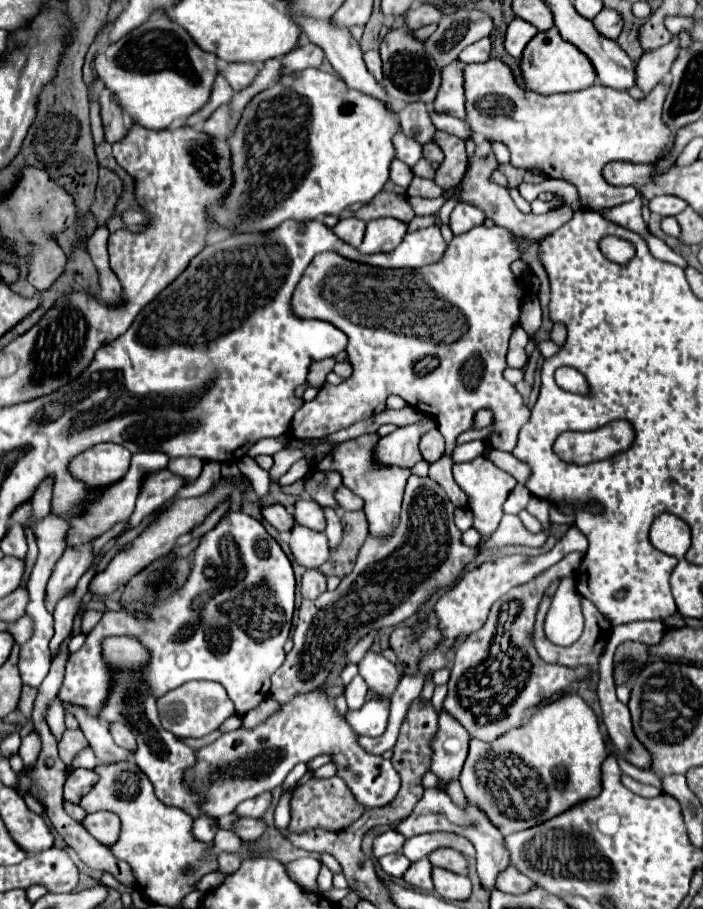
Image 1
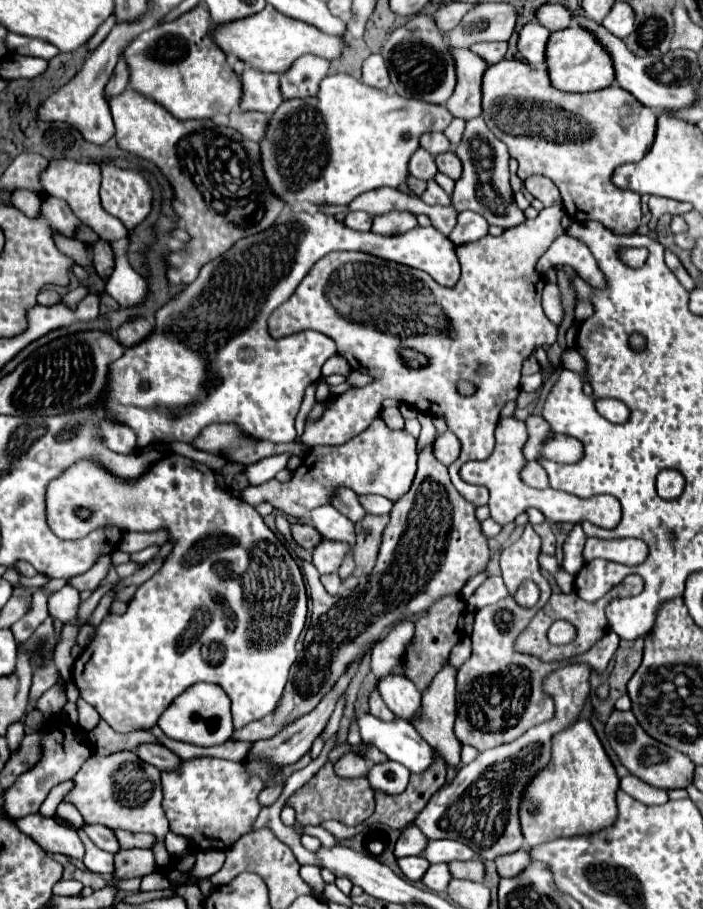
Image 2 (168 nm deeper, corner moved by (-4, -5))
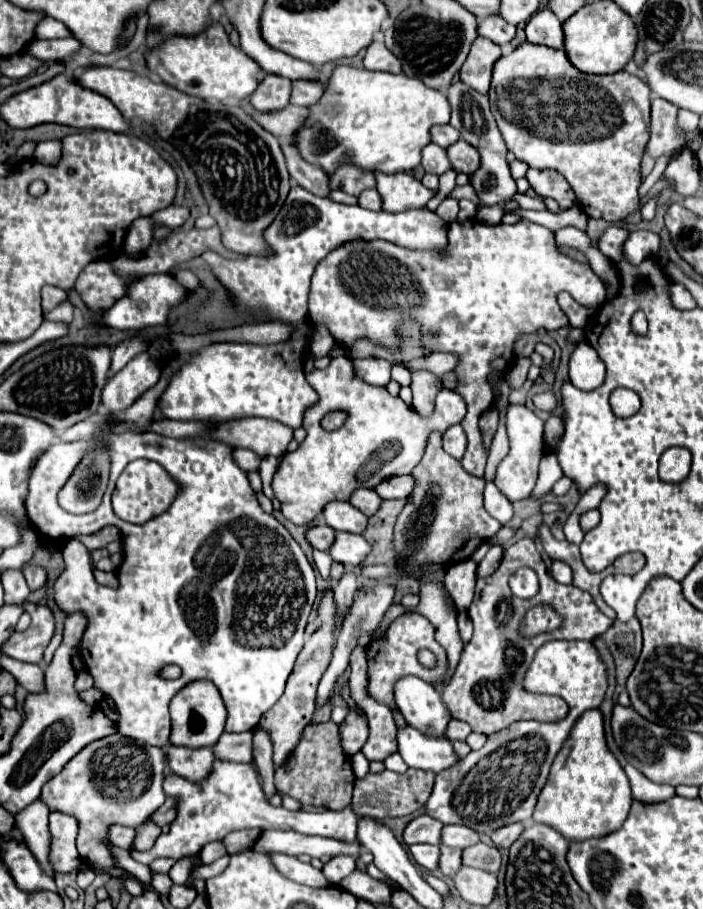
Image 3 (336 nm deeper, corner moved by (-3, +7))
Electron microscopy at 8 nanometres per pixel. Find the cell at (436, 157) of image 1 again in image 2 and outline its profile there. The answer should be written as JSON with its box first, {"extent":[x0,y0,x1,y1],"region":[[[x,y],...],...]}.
{"extent":[436,151,462,179],"region":[[[448,151],[448,153],[442,153],[436,157],[436,165],[438,165],[438,171],[448,175],[450,179],[458,179],[462,175],[462,161],[456,157],[456,153]]]}

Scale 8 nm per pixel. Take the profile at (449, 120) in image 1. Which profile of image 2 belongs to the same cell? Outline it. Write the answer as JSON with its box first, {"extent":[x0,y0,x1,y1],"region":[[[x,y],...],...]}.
{"extent":[260,75,452,205],"region":[[[330,75],[320,83],[318,97],[284,101],[270,119],[266,139],[260,143],[262,167],[274,193],[286,203],[312,201],[348,205],[354,197],[378,189],[398,187],[408,177],[408,161],[418,149],[418,139],[430,131],[444,131],[452,121],[452,113],[444,105],[426,105],[426,101],[414,101],[398,97],[364,85],[352,75]]]}

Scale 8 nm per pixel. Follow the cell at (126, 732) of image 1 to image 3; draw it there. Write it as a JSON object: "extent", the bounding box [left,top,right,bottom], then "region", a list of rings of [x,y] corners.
{"extent":[165,743,213,781],"region":[[[169,743],[165,747],[165,755],[167,755],[167,767],[173,773],[187,777],[191,781],[203,781],[213,763],[211,747],[189,749],[189,747],[177,747]]]}

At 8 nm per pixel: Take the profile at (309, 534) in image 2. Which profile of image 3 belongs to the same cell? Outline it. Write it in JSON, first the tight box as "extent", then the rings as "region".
{"extent":[305,525,335,551],"region":[[[313,525],[307,529],[305,533],[307,541],[315,547],[315,549],[321,549],[321,551],[327,551],[329,545],[333,543],[333,537],[335,537],[335,531],[327,525]]]}

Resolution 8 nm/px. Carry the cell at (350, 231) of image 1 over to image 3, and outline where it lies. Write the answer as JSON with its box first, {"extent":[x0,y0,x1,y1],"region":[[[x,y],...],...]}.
{"extent":[359,189,381,211],"region":[[[367,189],[365,193],[361,193],[359,195],[359,207],[379,211],[381,209],[381,197],[379,197],[377,189]]]}

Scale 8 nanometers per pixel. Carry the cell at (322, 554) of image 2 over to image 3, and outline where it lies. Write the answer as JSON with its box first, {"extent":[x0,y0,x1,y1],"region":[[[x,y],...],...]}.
{"extent":[329,533,369,567],"region":[[[335,533],[335,541],[329,547],[329,555],[333,561],[343,563],[343,565],[353,565],[357,567],[369,553],[369,543],[361,535],[353,533]]]}

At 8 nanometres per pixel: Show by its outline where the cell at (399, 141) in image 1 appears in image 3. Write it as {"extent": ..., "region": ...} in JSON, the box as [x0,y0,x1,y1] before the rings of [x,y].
{"extent":[421,143,451,175],"region":[[[429,143],[429,145],[421,151],[421,165],[423,165],[423,169],[425,169],[427,173],[435,173],[435,175],[441,175],[441,173],[445,173],[447,169],[451,169],[445,149],[443,149],[443,147],[437,147],[435,143]]]}

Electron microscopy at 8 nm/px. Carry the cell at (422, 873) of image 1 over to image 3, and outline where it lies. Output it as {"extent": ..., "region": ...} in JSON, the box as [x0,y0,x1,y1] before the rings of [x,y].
{"extent":[439,845,461,877],"region":[[[443,845],[439,857],[439,871],[447,877],[453,877],[459,867],[461,867],[461,849],[451,849]]]}

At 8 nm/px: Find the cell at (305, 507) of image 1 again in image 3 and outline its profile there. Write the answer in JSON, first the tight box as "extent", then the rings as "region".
{"extent":[323,501,367,533],"region":[[[331,501],[323,507],[325,523],[335,531],[363,533],[367,517],[347,501]]]}

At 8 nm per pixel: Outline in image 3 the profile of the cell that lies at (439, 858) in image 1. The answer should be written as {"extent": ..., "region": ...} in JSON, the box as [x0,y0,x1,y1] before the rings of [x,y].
{"extent":[461,843,501,875],"region":[[[477,843],[477,845],[471,845],[469,849],[463,851],[461,861],[467,867],[483,869],[483,871],[495,875],[499,871],[499,865],[501,865],[501,853],[499,853],[497,847],[491,847],[491,845],[485,845],[485,843]]]}

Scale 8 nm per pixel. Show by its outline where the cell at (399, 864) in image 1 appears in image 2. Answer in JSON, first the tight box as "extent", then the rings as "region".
{"extent":[398,857,430,881],"region":[[[402,857],[402,859],[398,859],[398,865],[400,865],[402,873],[412,881],[420,881],[424,877],[426,869],[430,867],[430,863],[424,857]]]}

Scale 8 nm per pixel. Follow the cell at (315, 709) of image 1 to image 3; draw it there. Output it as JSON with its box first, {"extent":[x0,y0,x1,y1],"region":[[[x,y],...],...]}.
{"extent":[385,753,409,773],"region":[[[393,753],[393,755],[389,755],[385,761],[385,769],[389,769],[389,771],[395,771],[395,773],[405,773],[409,767],[407,767],[407,763],[403,761],[403,757],[399,755],[399,753]]]}

